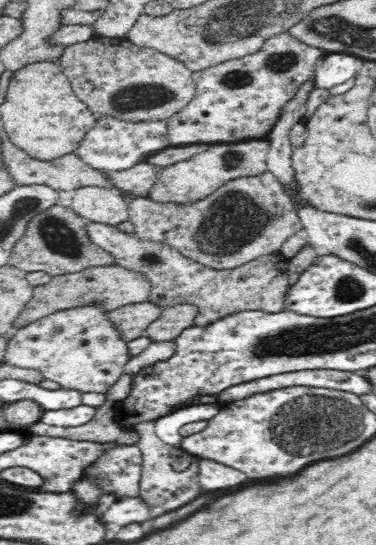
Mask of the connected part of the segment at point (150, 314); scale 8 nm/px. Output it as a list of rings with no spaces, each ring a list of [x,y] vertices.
[[[143,301],[131,305],[124,305],[109,312],[109,319],[119,330],[121,337],[130,342],[145,335],[147,326],[161,317],[163,307],[151,301]]]

